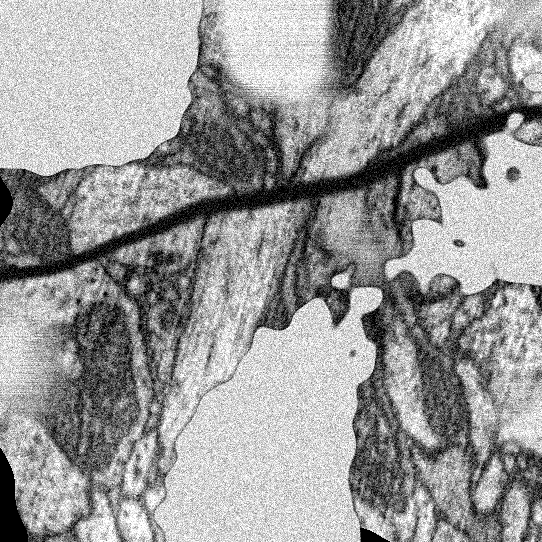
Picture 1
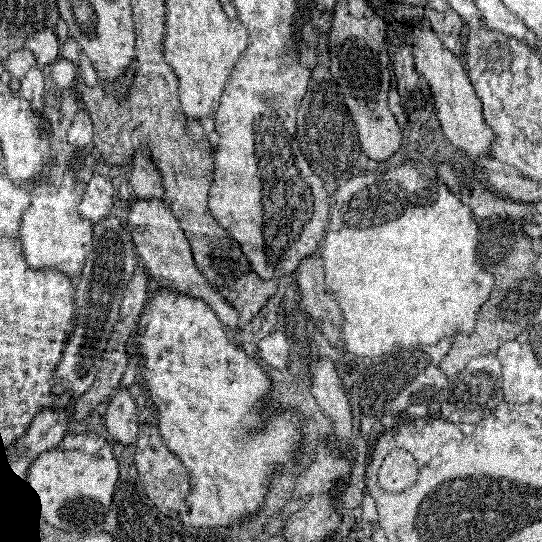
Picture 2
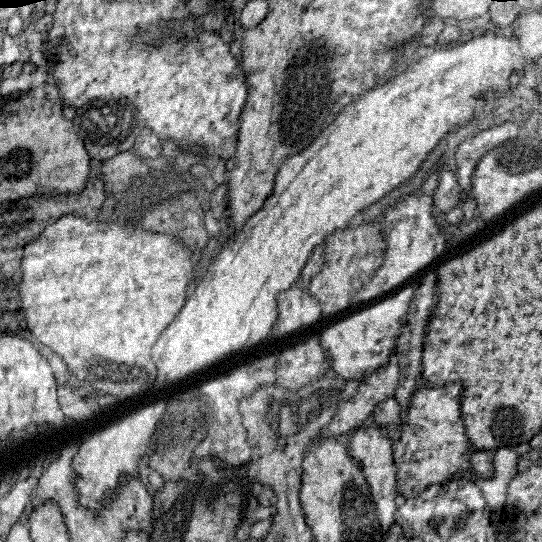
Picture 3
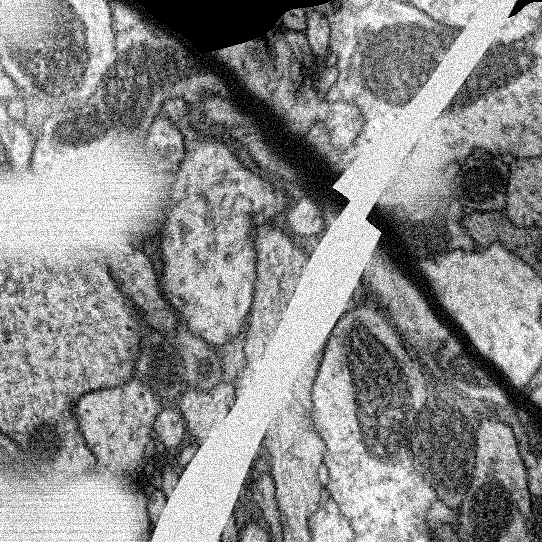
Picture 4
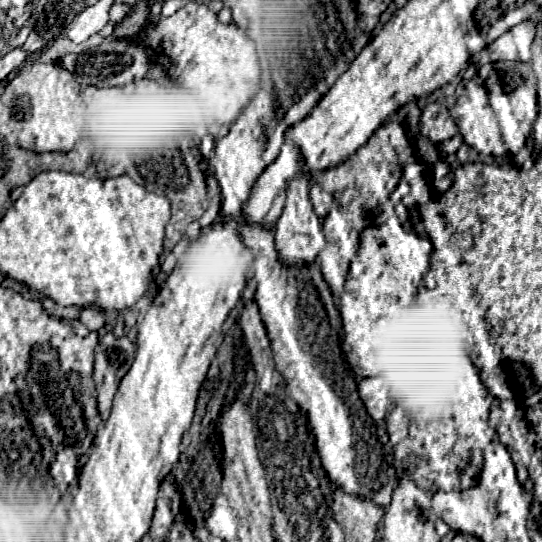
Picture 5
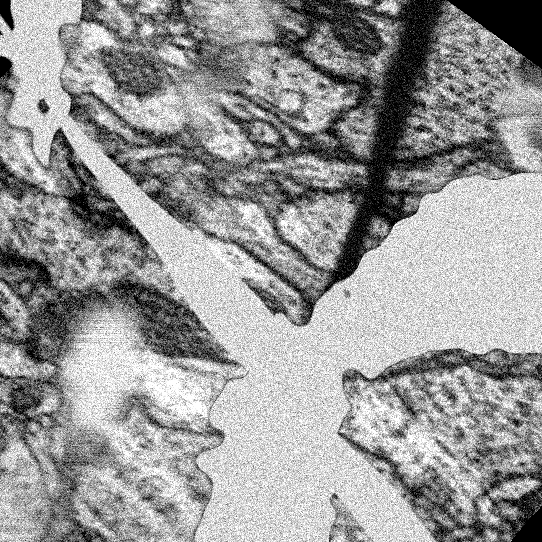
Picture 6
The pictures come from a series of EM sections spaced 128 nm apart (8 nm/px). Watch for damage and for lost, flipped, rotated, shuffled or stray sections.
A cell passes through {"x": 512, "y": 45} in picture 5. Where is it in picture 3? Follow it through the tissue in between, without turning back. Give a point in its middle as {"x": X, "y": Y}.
{"x": 469, "y": 151}

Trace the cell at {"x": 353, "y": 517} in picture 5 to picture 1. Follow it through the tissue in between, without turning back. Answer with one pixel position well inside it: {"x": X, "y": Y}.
{"x": 446, "y": 474}

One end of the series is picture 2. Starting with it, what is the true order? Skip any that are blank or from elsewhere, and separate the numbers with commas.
2, 4, 6, 3, 1, 5

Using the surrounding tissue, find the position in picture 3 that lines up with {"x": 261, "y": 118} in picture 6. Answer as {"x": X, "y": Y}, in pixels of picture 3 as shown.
{"x": 397, "y": 424}

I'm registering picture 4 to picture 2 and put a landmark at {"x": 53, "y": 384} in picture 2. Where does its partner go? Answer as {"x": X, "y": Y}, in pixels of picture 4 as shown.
{"x": 73, "y": 267}

